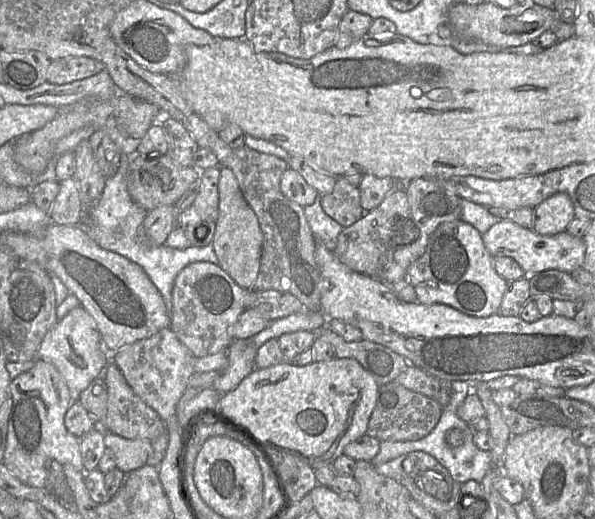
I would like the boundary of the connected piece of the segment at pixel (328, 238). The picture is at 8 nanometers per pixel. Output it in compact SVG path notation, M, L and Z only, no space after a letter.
M319 198L312 205L305 206L303 209L316 241L322 243L329 251L333 252L343 226L324 212Z

